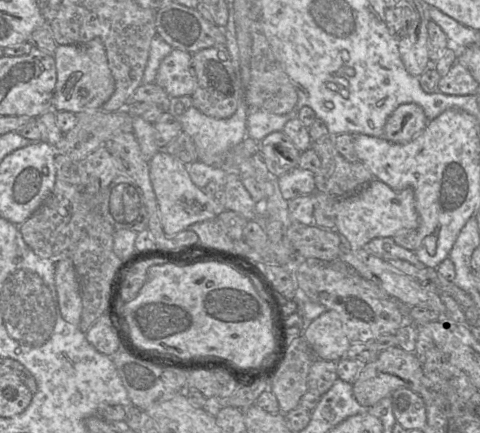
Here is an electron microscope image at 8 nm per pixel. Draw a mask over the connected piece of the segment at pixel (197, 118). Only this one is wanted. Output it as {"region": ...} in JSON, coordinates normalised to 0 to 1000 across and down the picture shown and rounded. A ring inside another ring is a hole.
{"region":[[[396,222],[358,224],[354,226],[354,249],[350,259],[367,270],[377,286],[379,303],[390,307],[402,323],[410,353],[410,372],[442,386],[469,383],[473,351],[517,316],[517,249],[508,231],[494,256],[473,275],[433,270],[398,245],[402,245],[402,233]],[[383,247],[388,249],[385,259],[381,259]]]}

